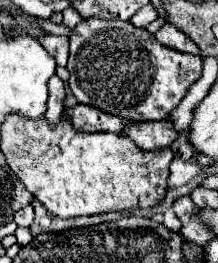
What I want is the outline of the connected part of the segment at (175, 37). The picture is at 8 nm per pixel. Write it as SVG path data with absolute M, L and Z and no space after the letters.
M165 23L157 33L155 39L165 45L171 47L175 51L183 51L183 53L195 53L199 55L199 47L195 47L195 43L191 43L191 39L187 39L187 35L183 35L179 29L175 29L171 23Z

